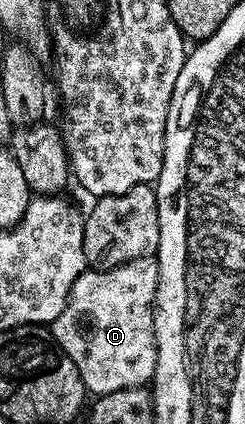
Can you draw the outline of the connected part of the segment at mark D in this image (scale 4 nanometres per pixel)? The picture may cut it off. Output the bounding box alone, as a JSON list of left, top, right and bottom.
[49,256,159,398]

